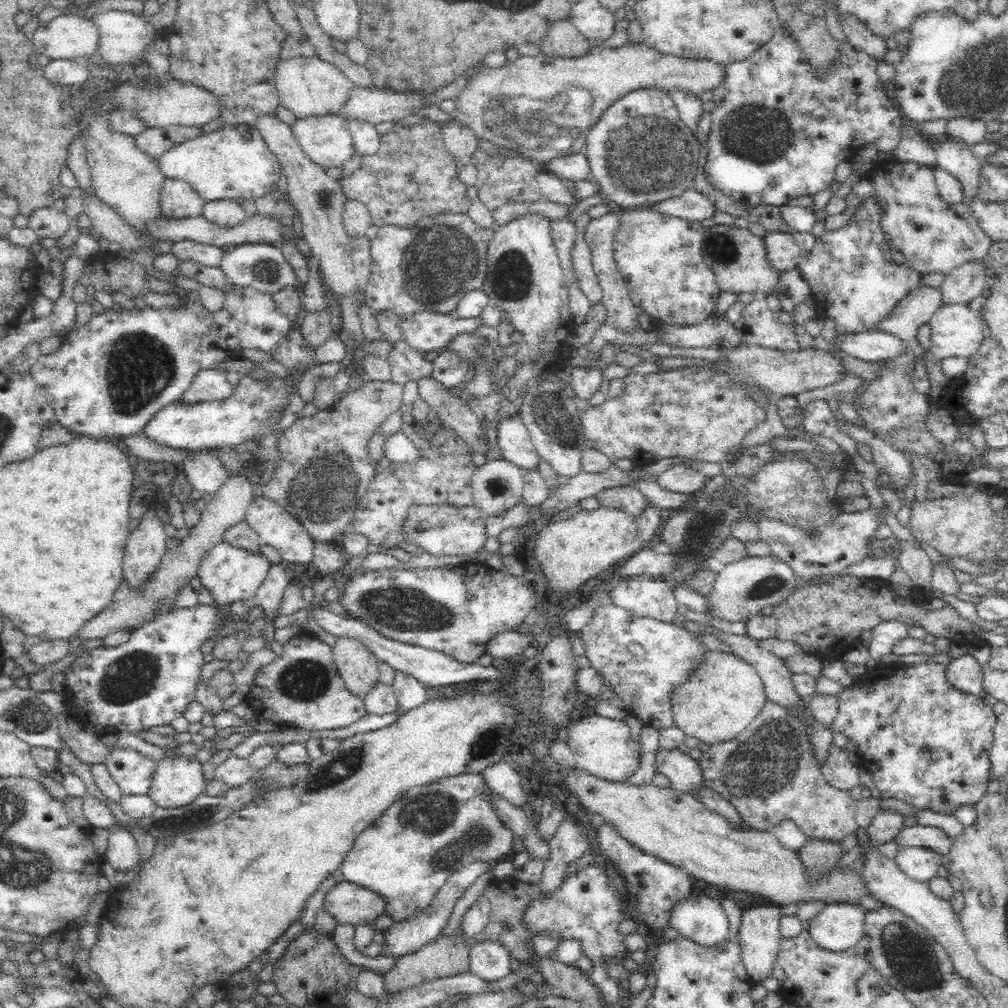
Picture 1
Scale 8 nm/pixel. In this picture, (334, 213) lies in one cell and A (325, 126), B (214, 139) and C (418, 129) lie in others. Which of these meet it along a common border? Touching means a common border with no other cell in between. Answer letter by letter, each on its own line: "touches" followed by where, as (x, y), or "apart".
A: touches (304, 152)
B: touches (267, 145)
C: touches (341, 189)

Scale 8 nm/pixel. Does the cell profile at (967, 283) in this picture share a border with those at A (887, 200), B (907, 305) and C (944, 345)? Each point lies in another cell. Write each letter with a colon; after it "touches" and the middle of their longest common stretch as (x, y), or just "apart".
A: touches (963, 263)
B: touches (942, 295)
C: touches (956, 303)

